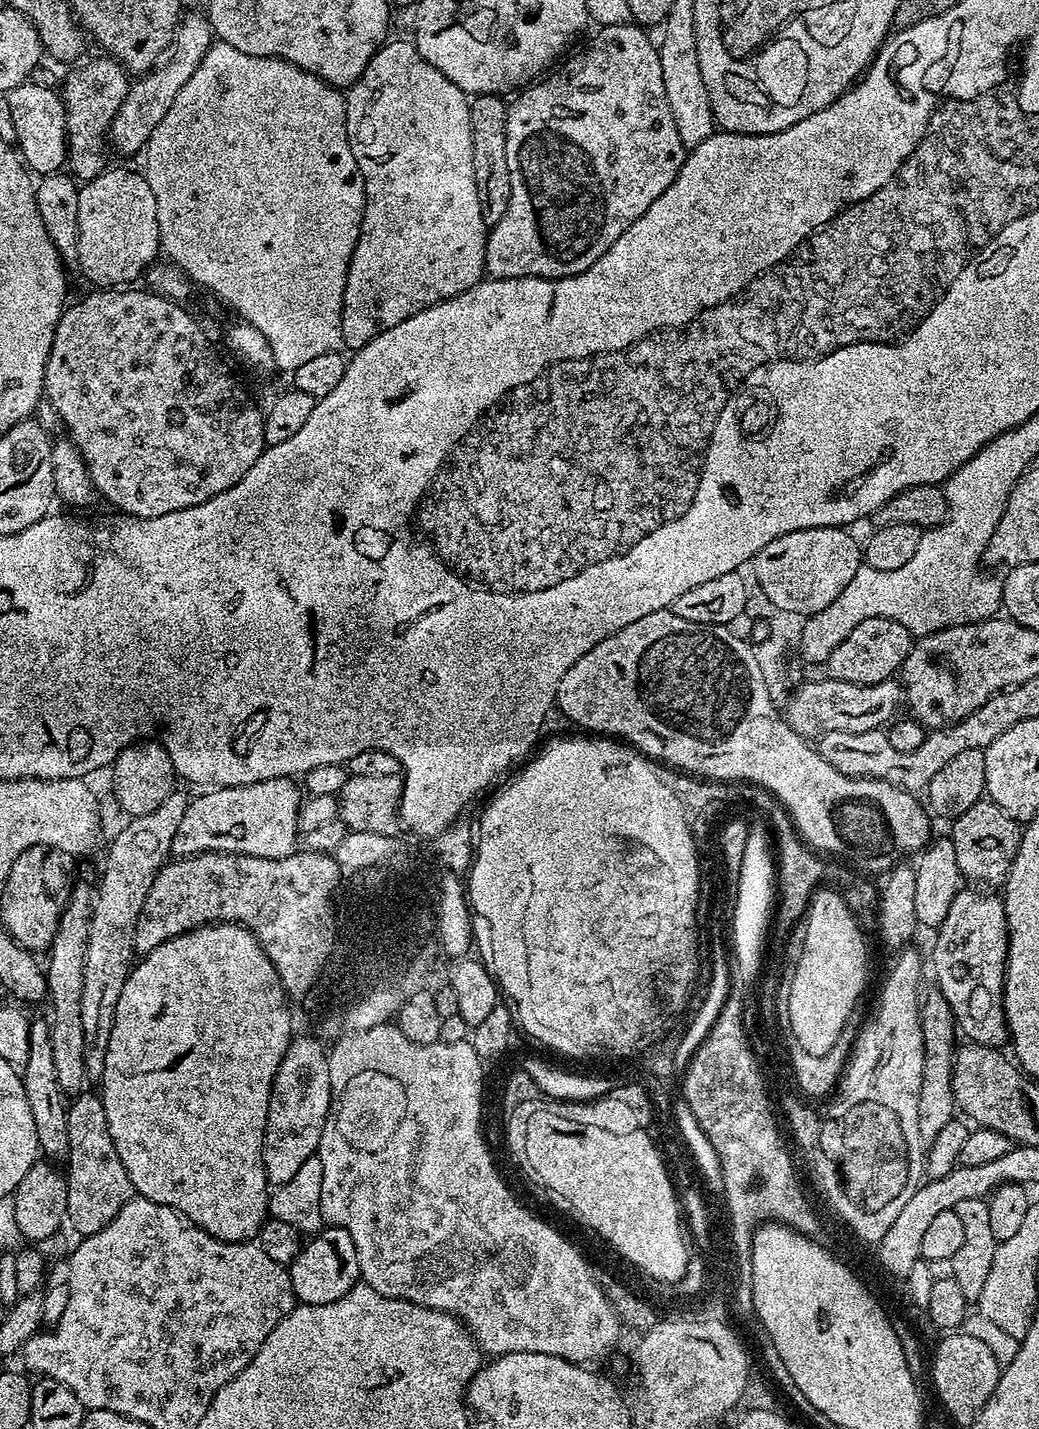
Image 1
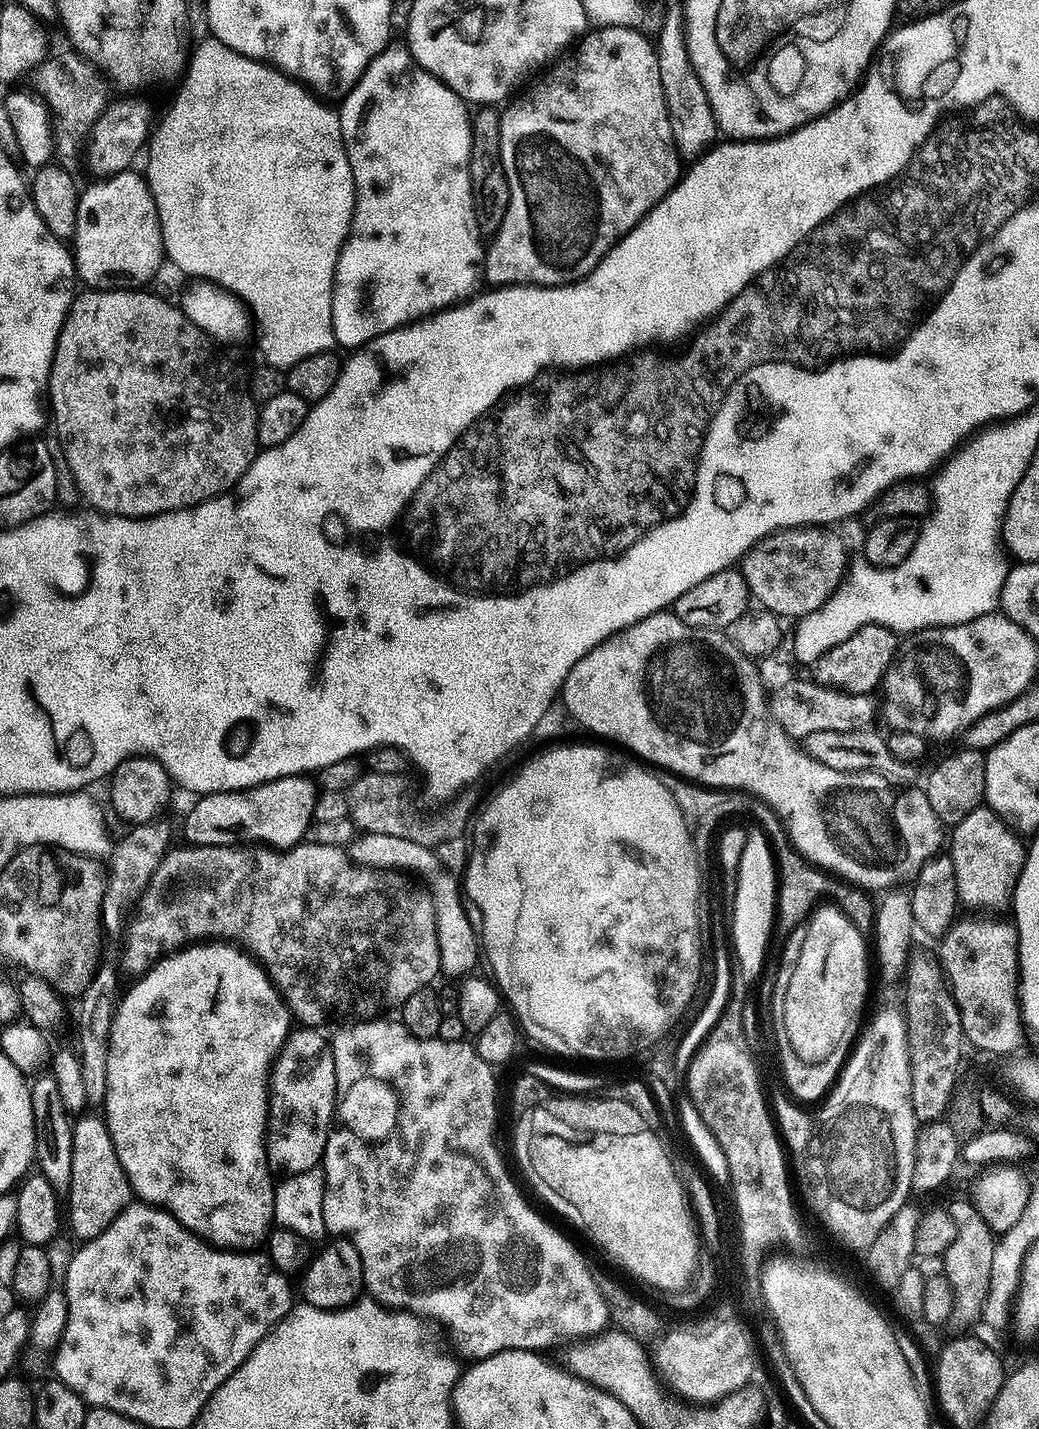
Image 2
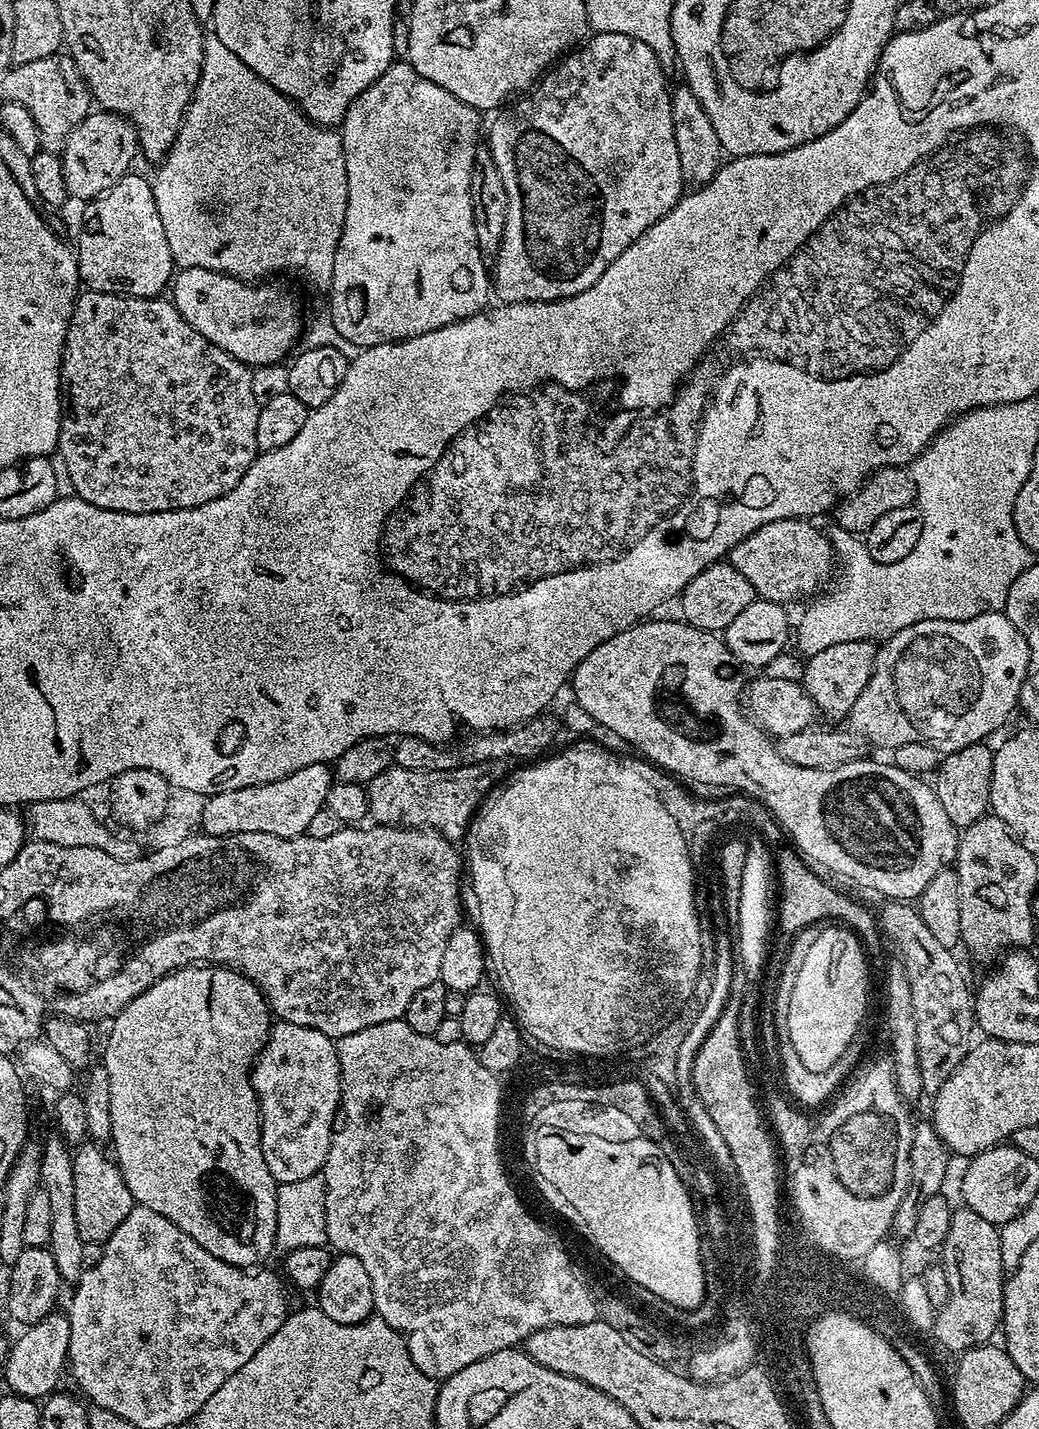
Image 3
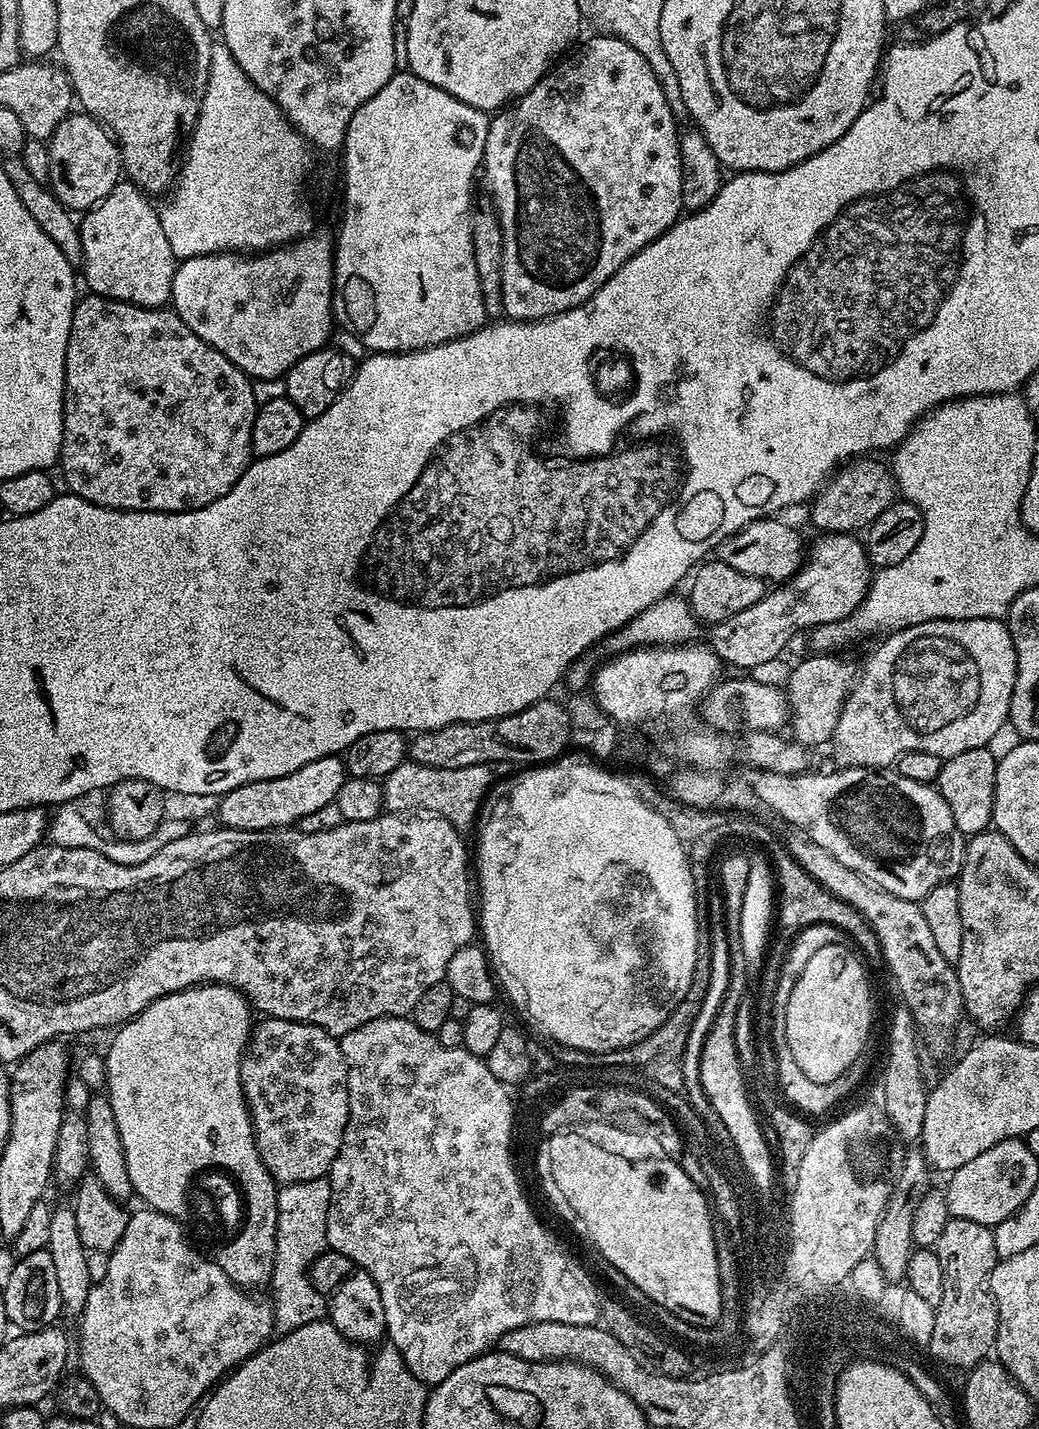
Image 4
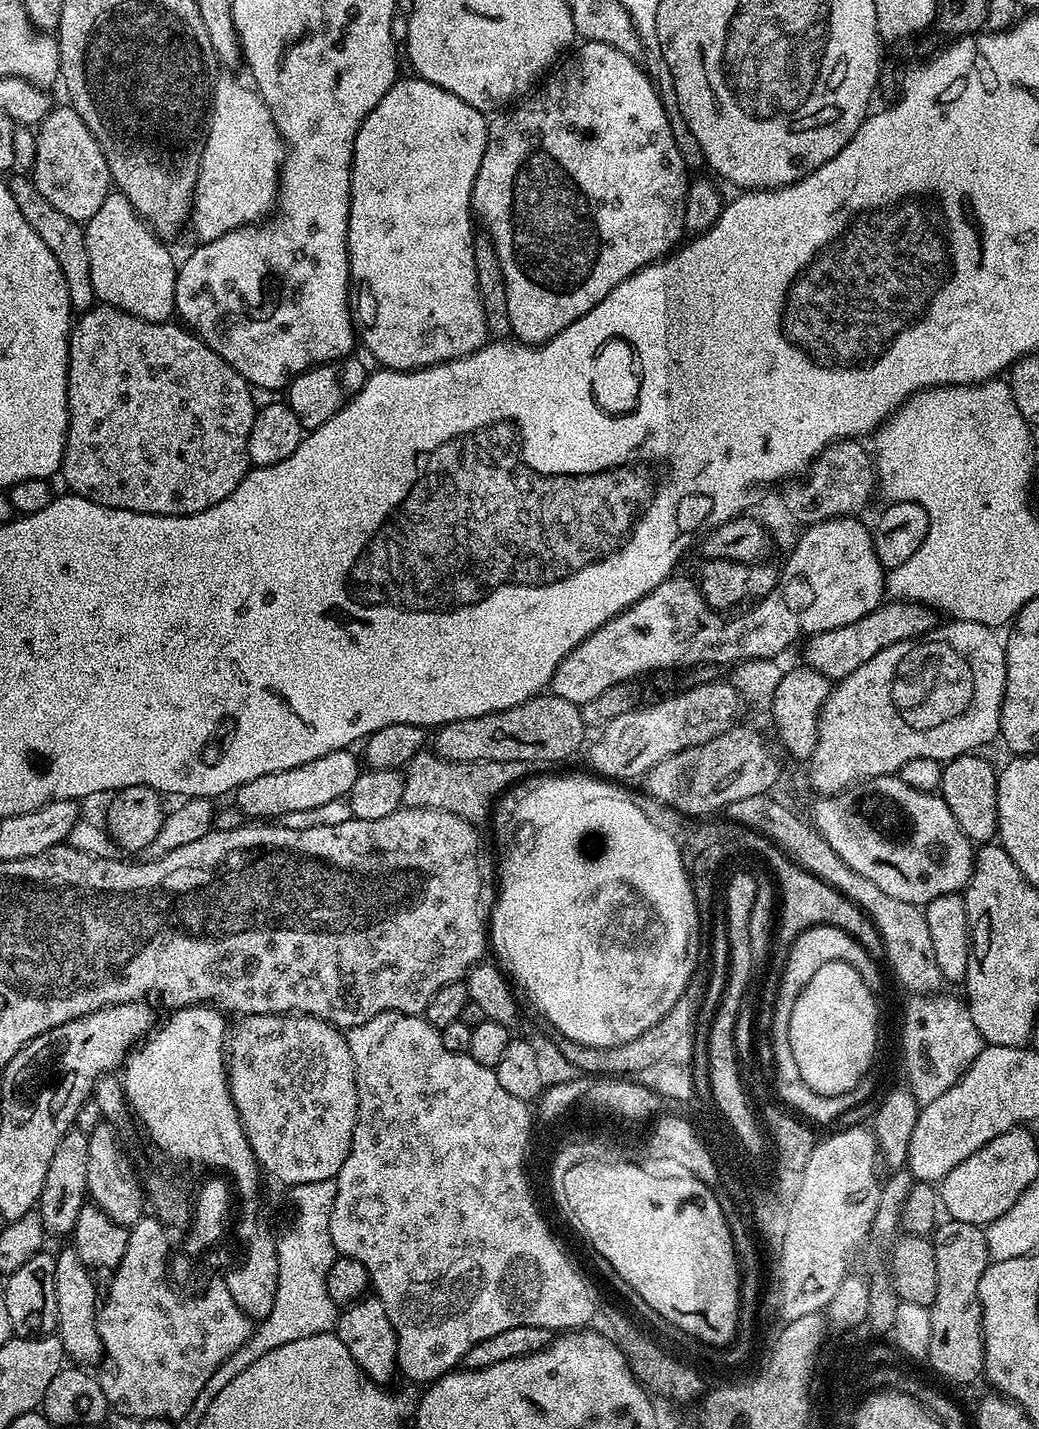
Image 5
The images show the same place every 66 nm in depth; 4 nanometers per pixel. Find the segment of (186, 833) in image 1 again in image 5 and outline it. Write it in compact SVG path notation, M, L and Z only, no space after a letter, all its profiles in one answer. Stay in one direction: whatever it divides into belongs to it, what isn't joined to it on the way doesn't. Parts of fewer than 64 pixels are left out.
M339 748L330 754L316 756L314 762L293 764L290 770L274 774L263 773L258 778L246 780L241 788L235 789L236 804L248 818L276 818L288 816L291 812L312 812L315 808L324 808L335 800L343 801L348 795L350 786L362 771L355 751Z

